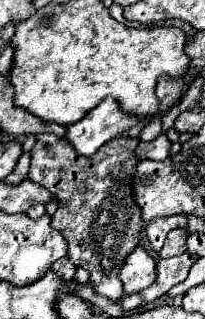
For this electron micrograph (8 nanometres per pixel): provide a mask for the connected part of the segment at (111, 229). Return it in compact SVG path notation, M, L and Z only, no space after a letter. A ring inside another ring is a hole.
M38 135L30 153L32 165L28 177L58 197L52 227L66 237L70 261L90 271L92 289L114 303L122 297L122 283L118 279L122 261L144 237L144 221L132 197L132 175L138 163L134 149L138 143L140 139L122 135L102 145L92 157L84 157L74 151L68 139Z

